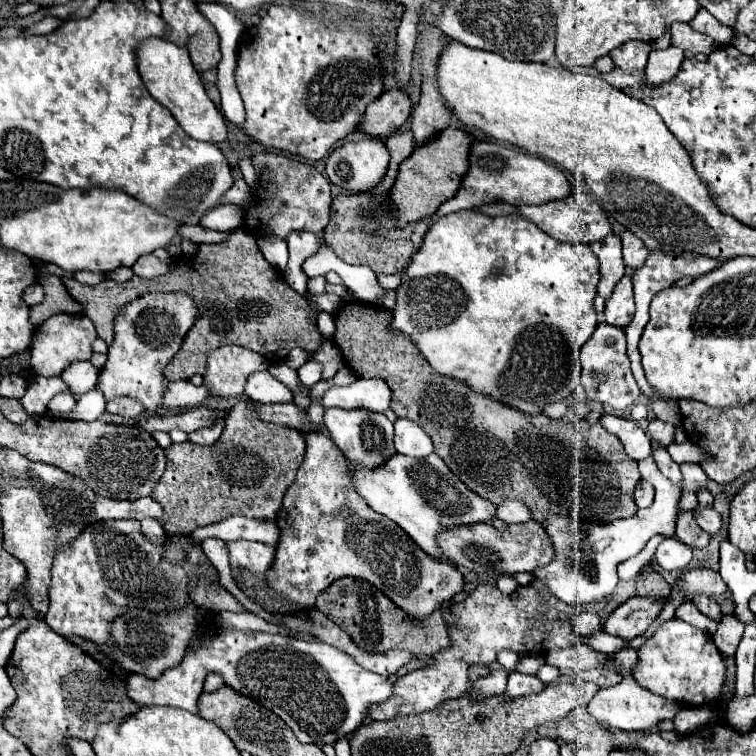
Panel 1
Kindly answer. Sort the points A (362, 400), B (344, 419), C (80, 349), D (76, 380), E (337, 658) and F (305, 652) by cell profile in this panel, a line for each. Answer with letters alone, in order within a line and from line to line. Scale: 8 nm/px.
A
B
C
D
E F

